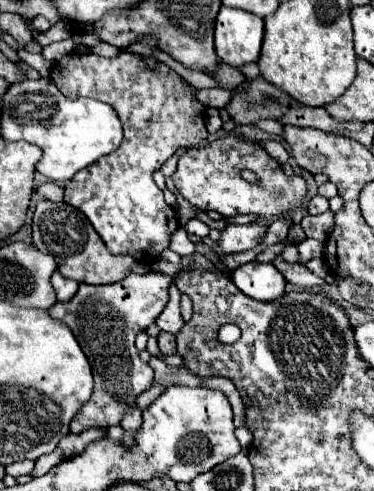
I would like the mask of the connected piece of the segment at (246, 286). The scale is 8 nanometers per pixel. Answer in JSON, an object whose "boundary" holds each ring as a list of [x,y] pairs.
{"boundary":[[[246,263],[232,271],[230,279],[248,297],[258,301],[274,301],[284,295],[284,277],[272,263]]]}

